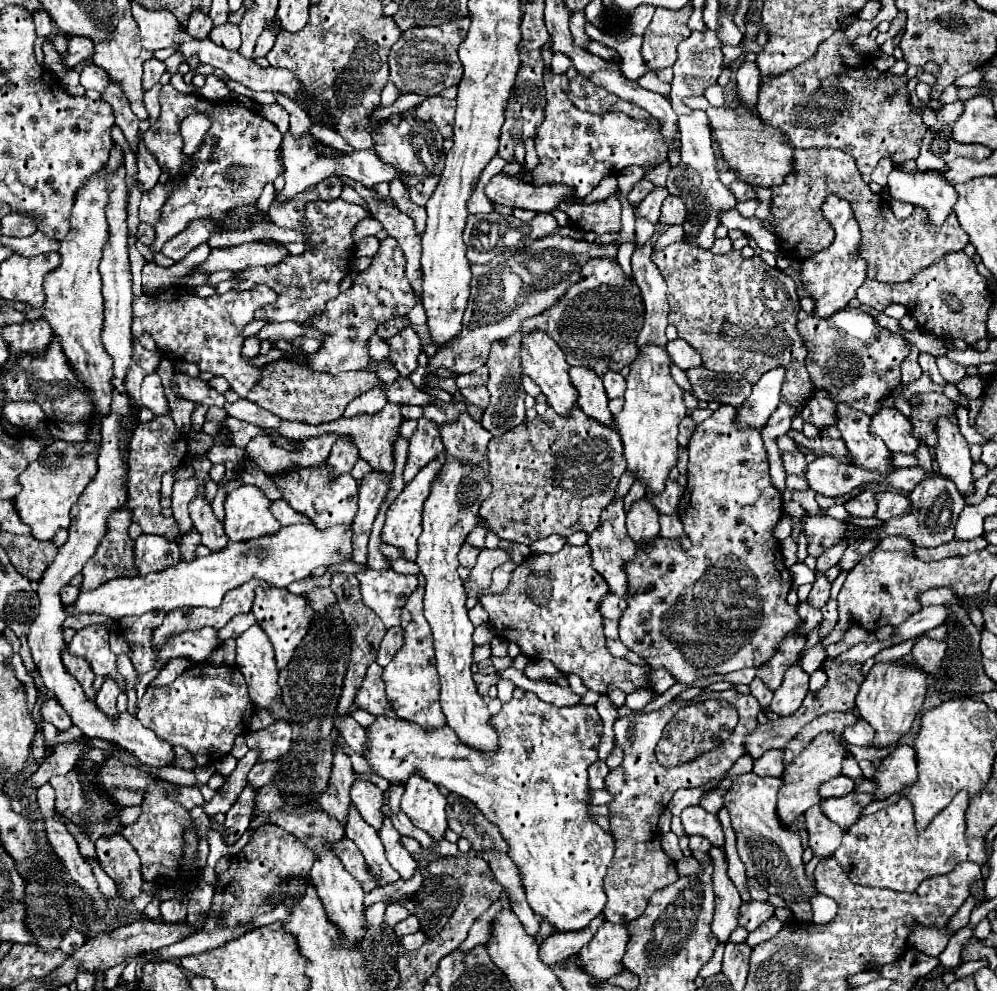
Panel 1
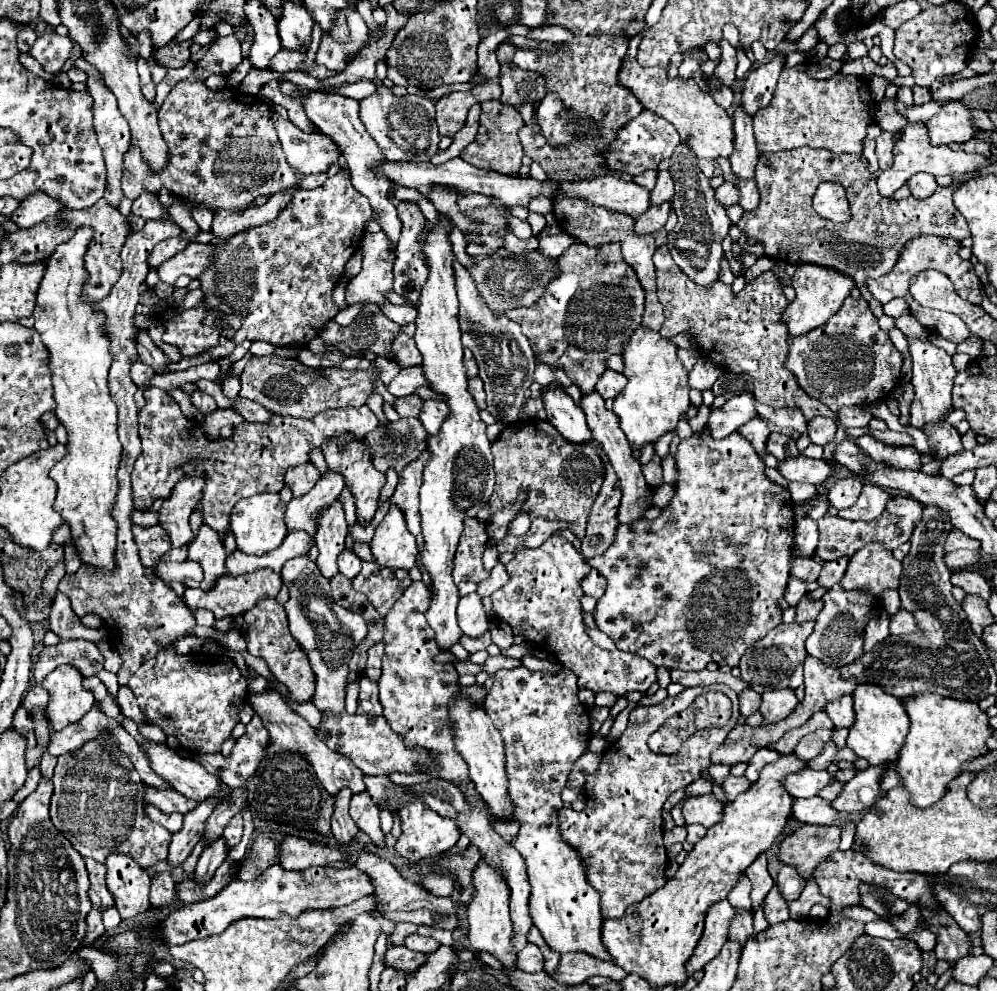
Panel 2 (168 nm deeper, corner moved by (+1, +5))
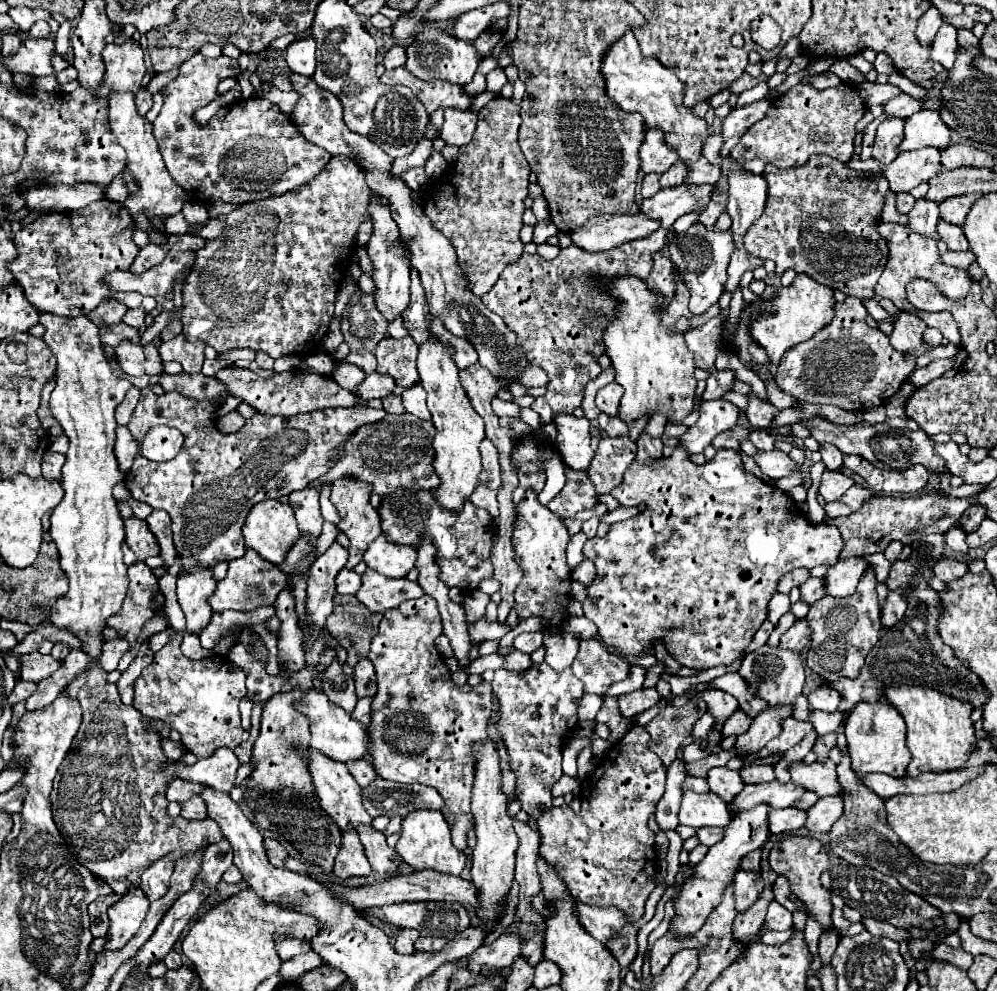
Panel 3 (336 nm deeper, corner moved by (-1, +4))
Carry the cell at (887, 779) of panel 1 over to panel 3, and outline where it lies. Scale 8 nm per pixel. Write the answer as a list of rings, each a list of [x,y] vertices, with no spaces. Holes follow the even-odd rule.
[[[828,795],[818,799],[818,803],[814,807],[808,809],[808,821],[806,821],[806,829],[814,835],[814,833],[828,833],[832,829],[832,825],[840,819],[844,811],[844,799],[842,795]]]

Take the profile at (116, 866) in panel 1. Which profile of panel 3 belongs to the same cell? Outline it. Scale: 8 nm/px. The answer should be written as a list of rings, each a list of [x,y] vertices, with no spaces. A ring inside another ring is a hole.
[[[130,887],[118,903],[108,909],[110,929],[106,949],[120,949],[138,931],[142,919],[148,913],[148,901],[140,887]]]

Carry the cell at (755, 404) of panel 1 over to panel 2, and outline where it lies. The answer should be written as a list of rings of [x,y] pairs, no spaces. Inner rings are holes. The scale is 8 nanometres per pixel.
[[[738,394],[724,402],[720,408],[710,408],[710,416],[706,420],[706,428],[712,438],[726,438],[744,422],[750,422],[756,416],[754,396]]]

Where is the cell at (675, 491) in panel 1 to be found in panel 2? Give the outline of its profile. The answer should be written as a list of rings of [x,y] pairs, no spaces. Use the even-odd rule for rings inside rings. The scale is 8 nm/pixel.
[[[654,454],[652,460],[642,466],[642,474],[652,488],[658,488],[662,484],[662,466],[660,466],[660,456],[658,454]]]

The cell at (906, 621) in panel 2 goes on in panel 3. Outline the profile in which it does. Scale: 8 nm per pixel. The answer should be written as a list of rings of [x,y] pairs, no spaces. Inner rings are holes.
[[[890,591],[886,605],[882,609],[882,625],[894,627],[904,617],[904,611],[906,611],[906,599],[902,595],[898,595],[896,591]]]

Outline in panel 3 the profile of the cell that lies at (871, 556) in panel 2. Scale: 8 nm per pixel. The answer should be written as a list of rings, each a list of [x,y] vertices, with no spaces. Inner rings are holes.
[[[850,557],[844,561],[838,561],[828,569],[824,575],[826,591],[834,597],[848,597],[854,593],[860,577],[872,569],[872,565],[864,557]]]

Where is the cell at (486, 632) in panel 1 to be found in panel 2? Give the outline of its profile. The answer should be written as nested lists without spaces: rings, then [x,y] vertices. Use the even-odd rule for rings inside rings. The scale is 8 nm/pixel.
[[[472,592],[468,596],[462,596],[458,602],[458,626],[466,636],[482,636],[488,632],[490,622],[482,606],[482,598]]]

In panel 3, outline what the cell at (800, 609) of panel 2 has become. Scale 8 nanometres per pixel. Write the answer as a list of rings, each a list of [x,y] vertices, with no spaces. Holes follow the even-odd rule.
[[[796,619],[796,623],[782,635],[780,647],[792,649],[792,651],[802,651],[810,643],[810,625],[808,619]]]

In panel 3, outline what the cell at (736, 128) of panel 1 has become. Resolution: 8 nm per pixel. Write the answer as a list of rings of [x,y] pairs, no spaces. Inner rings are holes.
[[[630,31],[610,47],[602,61],[602,73],[606,79],[606,93],[614,103],[618,103],[624,111],[640,113],[646,127],[660,127],[666,133],[670,147],[678,149],[682,159],[696,161],[700,157],[702,145],[710,137],[706,119],[700,119],[682,103],[684,83],[678,81],[670,67],[658,63],[658,59],[644,57],[636,37]]]

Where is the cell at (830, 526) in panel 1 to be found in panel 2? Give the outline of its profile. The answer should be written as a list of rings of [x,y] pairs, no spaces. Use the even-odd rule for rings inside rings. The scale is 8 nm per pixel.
[[[892,496],[884,508],[884,512],[870,522],[852,522],[852,520],[842,520],[840,516],[834,514],[824,514],[818,520],[818,532],[820,532],[820,542],[818,542],[818,550],[816,554],[828,562],[828,560],[836,560],[842,556],[852,556],[856,550],[860,550],[862,546],[870,544],[870,542],[880,542],[884,544],[888,550],[898,548],[900,544],[908,542],[916,524],[922,518],[922,504],[916,502],[910,496]]]

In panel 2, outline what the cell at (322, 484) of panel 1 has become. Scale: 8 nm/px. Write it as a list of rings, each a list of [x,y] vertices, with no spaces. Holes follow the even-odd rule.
[[[334,502],[324,514],[320,514],[320,530],[316,532],[316,538],[314,538],[320,550],[316,566],[328,580],[338,574],[336,558],[344,550],[344,540],[348,534],[346,528],[348,524],[344,520],[344,510],[340,502]]]

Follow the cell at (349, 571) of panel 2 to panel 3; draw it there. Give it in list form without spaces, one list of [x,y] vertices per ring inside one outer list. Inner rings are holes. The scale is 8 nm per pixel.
[[[342,569],[336,575],[336,591],[338,593],[348,593],[348,595],[356,595],[356,591],[360,589],[360,575],[352,569]]]

